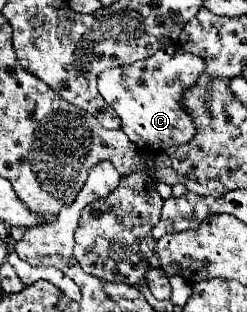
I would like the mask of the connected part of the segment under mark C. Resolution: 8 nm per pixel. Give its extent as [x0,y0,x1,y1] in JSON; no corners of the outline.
[98,46,204,150]

